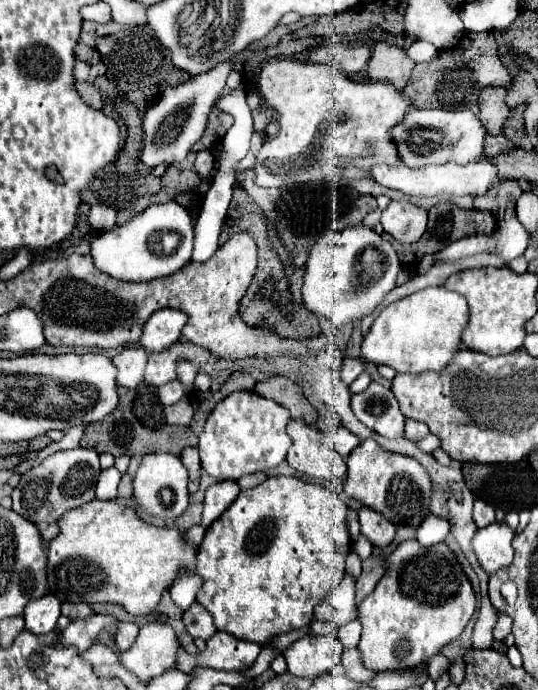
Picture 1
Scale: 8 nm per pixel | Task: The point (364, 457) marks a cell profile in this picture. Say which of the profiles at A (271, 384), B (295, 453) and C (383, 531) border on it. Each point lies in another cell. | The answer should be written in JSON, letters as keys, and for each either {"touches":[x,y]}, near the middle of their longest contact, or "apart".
{"A":"apart","B":{"touches":[346,467]},"C":{"touches":[381,514]}}

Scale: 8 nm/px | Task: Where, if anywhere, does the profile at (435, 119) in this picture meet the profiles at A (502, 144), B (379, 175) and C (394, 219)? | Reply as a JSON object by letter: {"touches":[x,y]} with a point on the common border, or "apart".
{"A":{"touches":[484,146]},"B":{"touches":[440,163]},"C":"apart"}

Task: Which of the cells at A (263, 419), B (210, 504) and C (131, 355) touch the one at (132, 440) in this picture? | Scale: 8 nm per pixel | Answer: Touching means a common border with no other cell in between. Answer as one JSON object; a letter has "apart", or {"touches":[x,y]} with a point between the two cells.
{"A":{"touches":[215,406]},"B":"apart","C":{"touches":[131,388]}}

